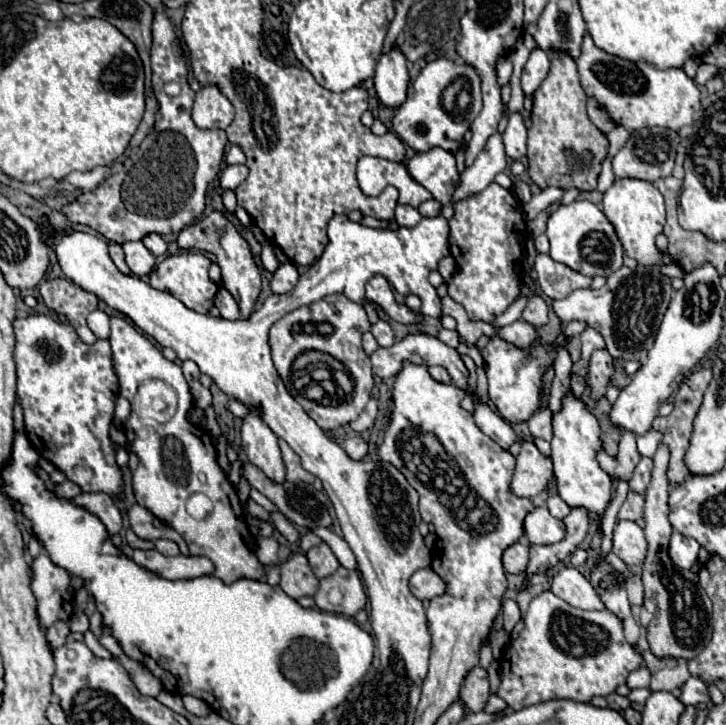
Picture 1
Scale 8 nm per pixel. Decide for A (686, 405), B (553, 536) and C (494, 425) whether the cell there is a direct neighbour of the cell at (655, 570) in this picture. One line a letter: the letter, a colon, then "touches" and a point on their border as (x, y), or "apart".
A: touches (668, 462)
B: apart
C: apart

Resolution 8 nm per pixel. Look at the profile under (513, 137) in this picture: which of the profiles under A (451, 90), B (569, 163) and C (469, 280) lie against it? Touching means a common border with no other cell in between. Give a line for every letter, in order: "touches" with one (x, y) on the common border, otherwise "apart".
A: apart
B: touches (526, 144)
C: apart

